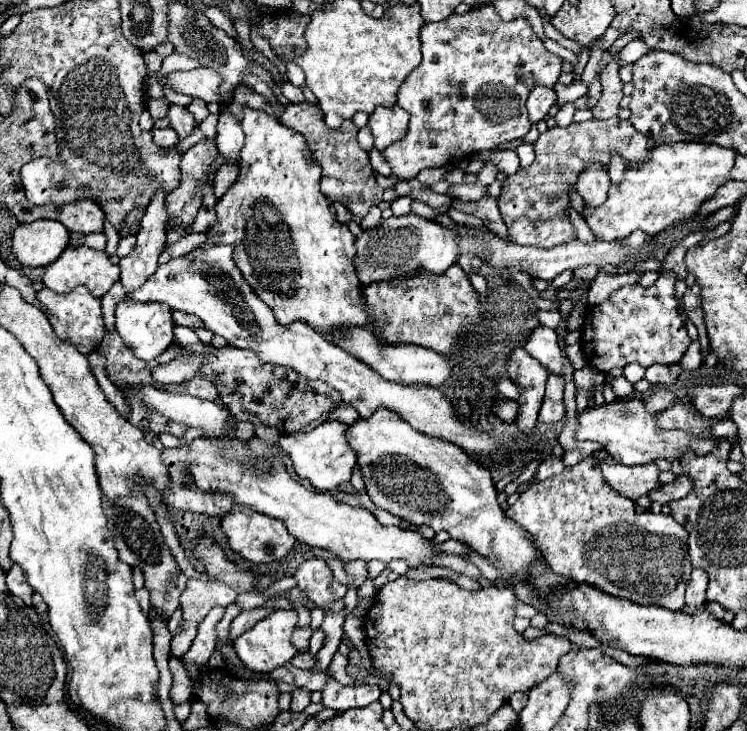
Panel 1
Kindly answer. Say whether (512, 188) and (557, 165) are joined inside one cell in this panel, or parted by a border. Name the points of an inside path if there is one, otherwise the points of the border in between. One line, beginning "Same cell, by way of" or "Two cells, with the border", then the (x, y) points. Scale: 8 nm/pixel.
Same cell, by way of (517, 179), (550, 177)

